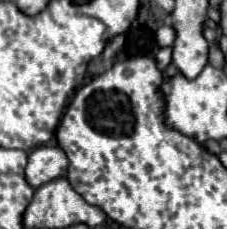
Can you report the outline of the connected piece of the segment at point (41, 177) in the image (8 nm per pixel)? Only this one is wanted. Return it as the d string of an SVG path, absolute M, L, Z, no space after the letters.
M42 145L28 155L26 177L32 187L40 187L56 177L64 177L68 171L68 157L60 147Z

